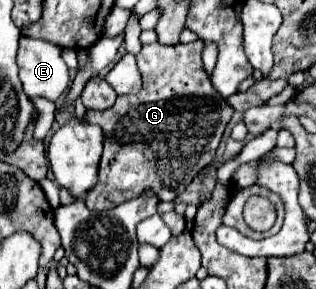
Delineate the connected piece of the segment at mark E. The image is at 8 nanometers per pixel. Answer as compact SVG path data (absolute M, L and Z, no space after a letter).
M19 39L19 79L29 97L57 101L69 87L69 71L61 57L61 47L45 39Z

